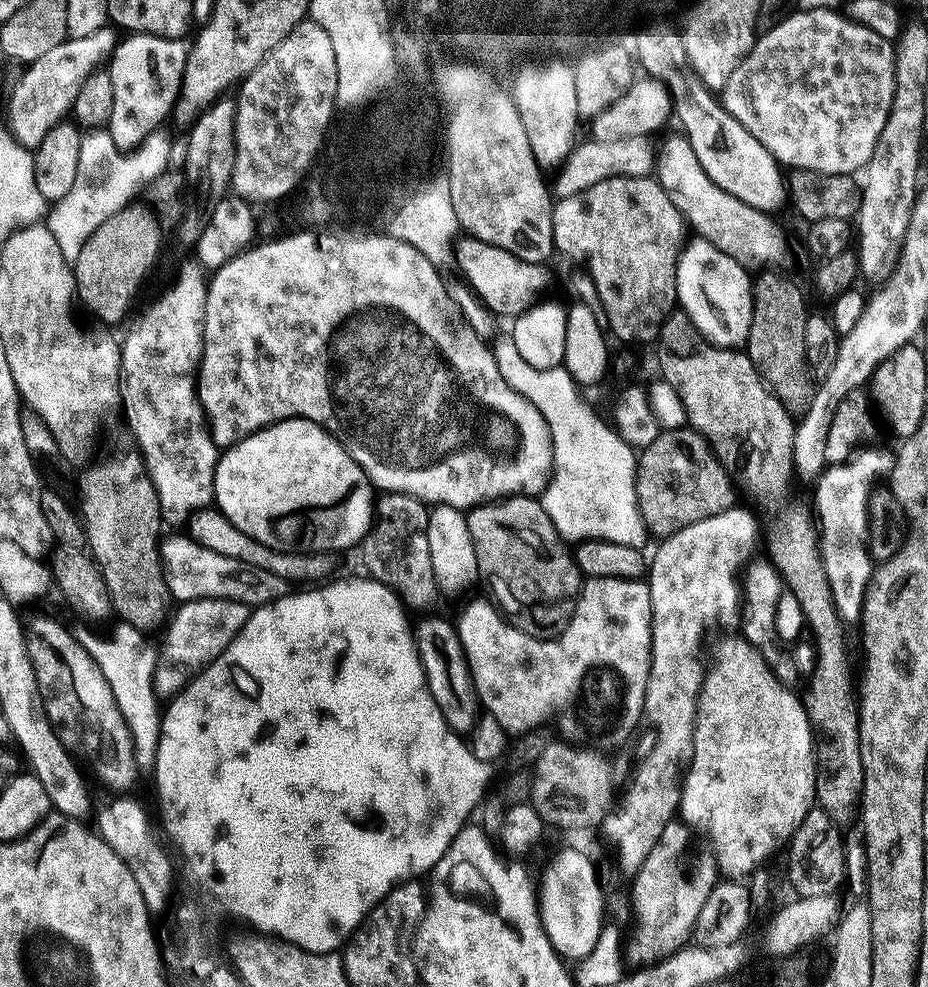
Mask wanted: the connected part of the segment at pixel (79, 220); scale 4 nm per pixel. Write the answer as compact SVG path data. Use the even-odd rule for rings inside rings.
M88 130L81 135L78 150L78 171L66 198L55 201L46 216L46 223L57 237L68 236L67 247L78 250L90 236L123 207L124 203L135 199L140 188L140 180L159 181L166 169L160 165L160 130L151 132L137 148L125 151L114 146L107 130Z

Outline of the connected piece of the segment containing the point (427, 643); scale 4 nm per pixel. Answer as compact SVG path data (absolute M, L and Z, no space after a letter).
M436 616L430 617L429 620L420 620L416 626L414 624L414 643L420 656L420 665L424 668L424 681L428 684L428 693L434 698L438 710L442 710L442 718L446 718L448 727L453 732L469 733L478 719L478 701L455 627Z

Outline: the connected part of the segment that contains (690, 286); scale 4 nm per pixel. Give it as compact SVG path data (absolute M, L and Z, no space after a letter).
M699 238L693 241L693 244L692 241L685 243L676 261L676 298L679 307L711 347L739 349L748 343L752 321L752 280L743 266L734 262L734 258L722 254L722 250L710 242Z

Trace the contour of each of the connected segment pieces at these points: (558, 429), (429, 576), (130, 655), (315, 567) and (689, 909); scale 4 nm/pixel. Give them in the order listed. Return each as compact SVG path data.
M511 340L493 345L498 372L506 381L508 388L529 401L538 410L551 434L552 471L540 496L544 513L554 525L561 539L572 540L577 544L584 540L614 542L616 545L645 549L646 540L650 538L644 520L636 502L636 461L635 449L617 435L615 429L608 425L588 406L578 392L579 387L571 375L561 366L559 368L538 369L530 366Z
M384 492L380 497L374 504L372 524L358 545L365 573L392 589L409 609L428 608L438 597L434 566L430 566L430 538L426 538L429 509L423 500L405 492Z
M117 623L117 628L109 636L99 636L88 628L75 629L74 635L92 656L110 686L114 702L130 734L132 745L136 748L137 761L155 761L160 737L161 705L158 703L156 687L152 684L156 669L157 645L151 644L149 637L126 623Z
M205 506L192 513L186 521L187 535L195 544L200 544L206 550L212 550L214 554L225 555L242 562L246 566L254 566L258 570L269 571L270 574L278 574L278 578L287 580L289 585L304 584L312 586L317 582L324 582L333 575L333 557L326 552L276 552L273 548L267 548L259 544L257 540L251 540L246 534L229 523L223 513L215 507Z
M673 818L630 880L632 912L640 927L640 944L646 955L656 956L652 958L671 956L689 943L698 910L708 904L710 890L718 883L715 855L708 850L696 852L692 835L693 829L683 819Z

